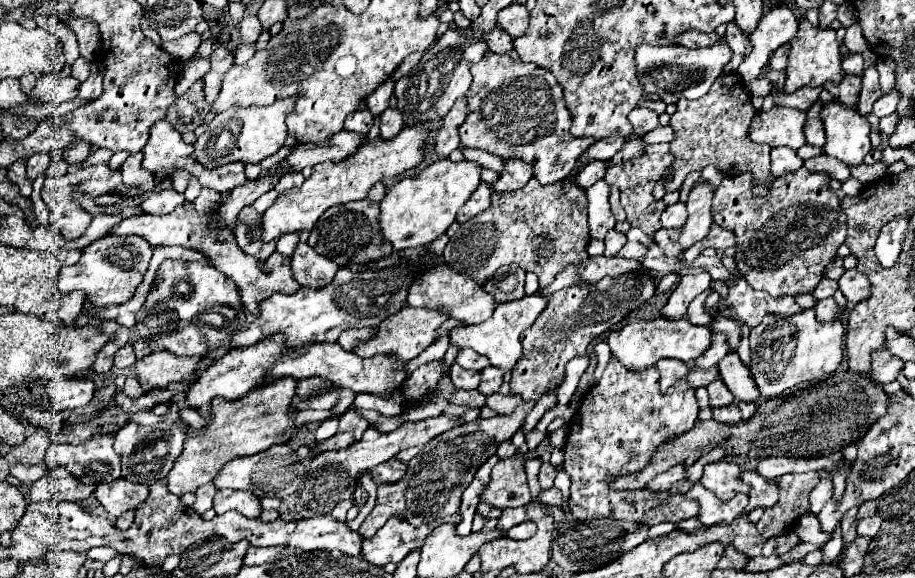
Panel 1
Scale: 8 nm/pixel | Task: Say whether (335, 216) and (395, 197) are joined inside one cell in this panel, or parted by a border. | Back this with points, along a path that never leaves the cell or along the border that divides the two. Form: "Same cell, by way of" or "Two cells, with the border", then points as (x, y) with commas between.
Two cells, with the border (387, 188), (384, 199), (380, 201), (379, 224), (381, 234), (383, 235), (383, 240), (387, 244), (389, 244), (389, 246), (391, 246), (394, 253)

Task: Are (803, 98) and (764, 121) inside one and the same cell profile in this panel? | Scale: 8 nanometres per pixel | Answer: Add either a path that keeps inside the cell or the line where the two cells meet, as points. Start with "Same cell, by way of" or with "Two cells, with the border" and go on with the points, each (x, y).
Two cells, with the border (775, 104), (784, 107), (790, 106), (796, 109), (801, 109), (802, 111), (806, 112)

